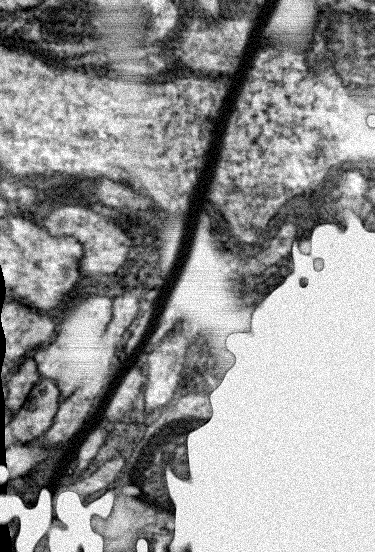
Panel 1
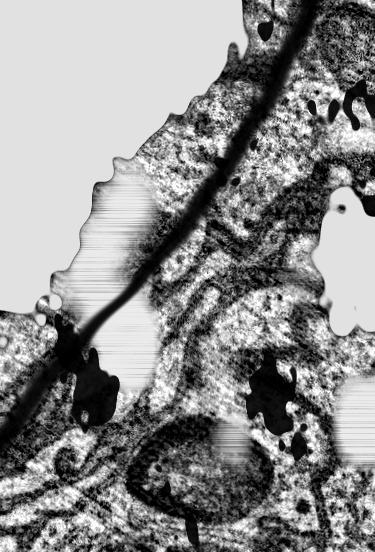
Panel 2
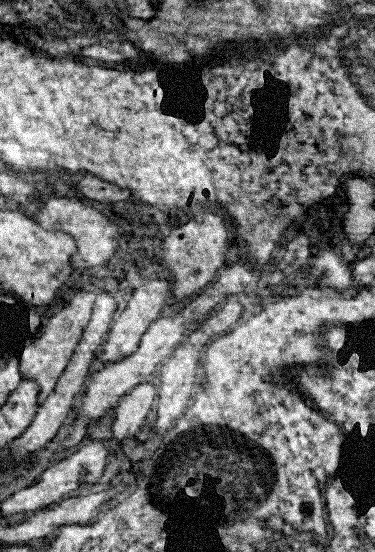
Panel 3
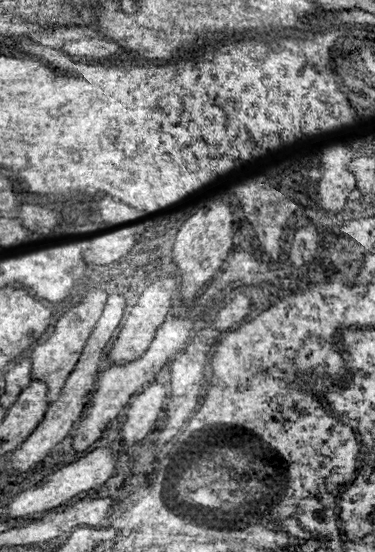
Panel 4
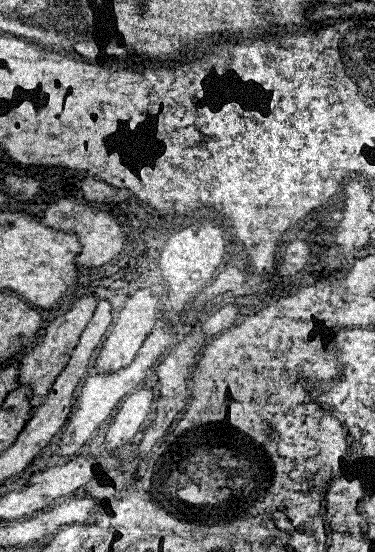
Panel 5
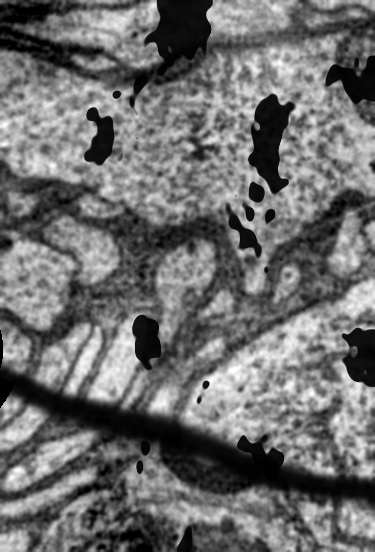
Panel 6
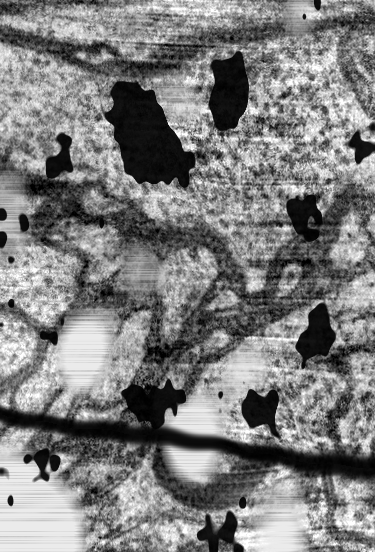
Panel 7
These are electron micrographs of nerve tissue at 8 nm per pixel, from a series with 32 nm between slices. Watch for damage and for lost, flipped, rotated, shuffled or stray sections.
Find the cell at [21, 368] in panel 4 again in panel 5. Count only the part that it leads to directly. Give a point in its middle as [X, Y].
[7, 380]

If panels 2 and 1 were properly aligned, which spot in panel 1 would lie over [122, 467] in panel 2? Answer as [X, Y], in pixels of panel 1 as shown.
[123, 471]

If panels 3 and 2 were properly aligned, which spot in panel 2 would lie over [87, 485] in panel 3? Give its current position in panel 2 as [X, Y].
[69, 474]

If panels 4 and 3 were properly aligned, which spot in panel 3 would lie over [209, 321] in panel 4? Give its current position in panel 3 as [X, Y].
[198, 326]

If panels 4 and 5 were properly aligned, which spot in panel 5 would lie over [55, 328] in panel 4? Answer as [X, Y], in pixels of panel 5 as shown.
[44, 331]

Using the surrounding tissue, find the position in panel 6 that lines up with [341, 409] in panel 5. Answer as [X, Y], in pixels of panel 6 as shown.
[333, 438]

